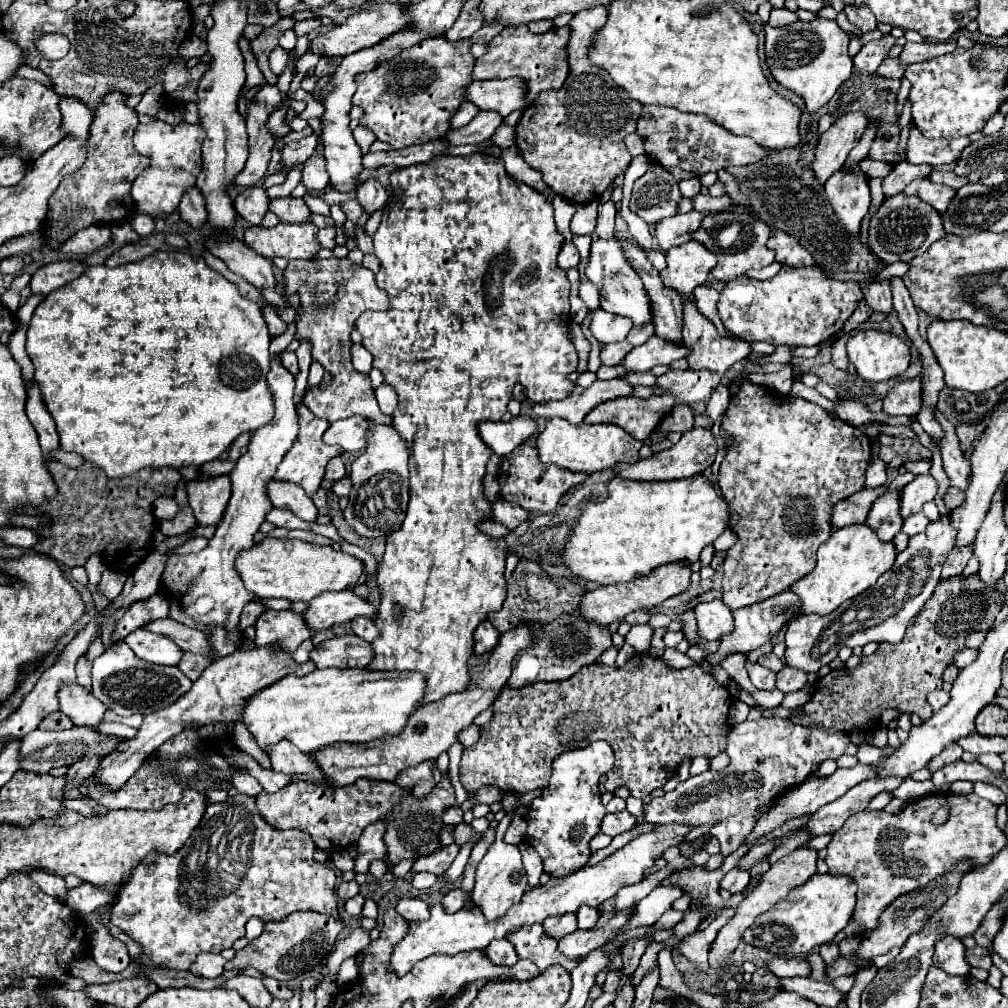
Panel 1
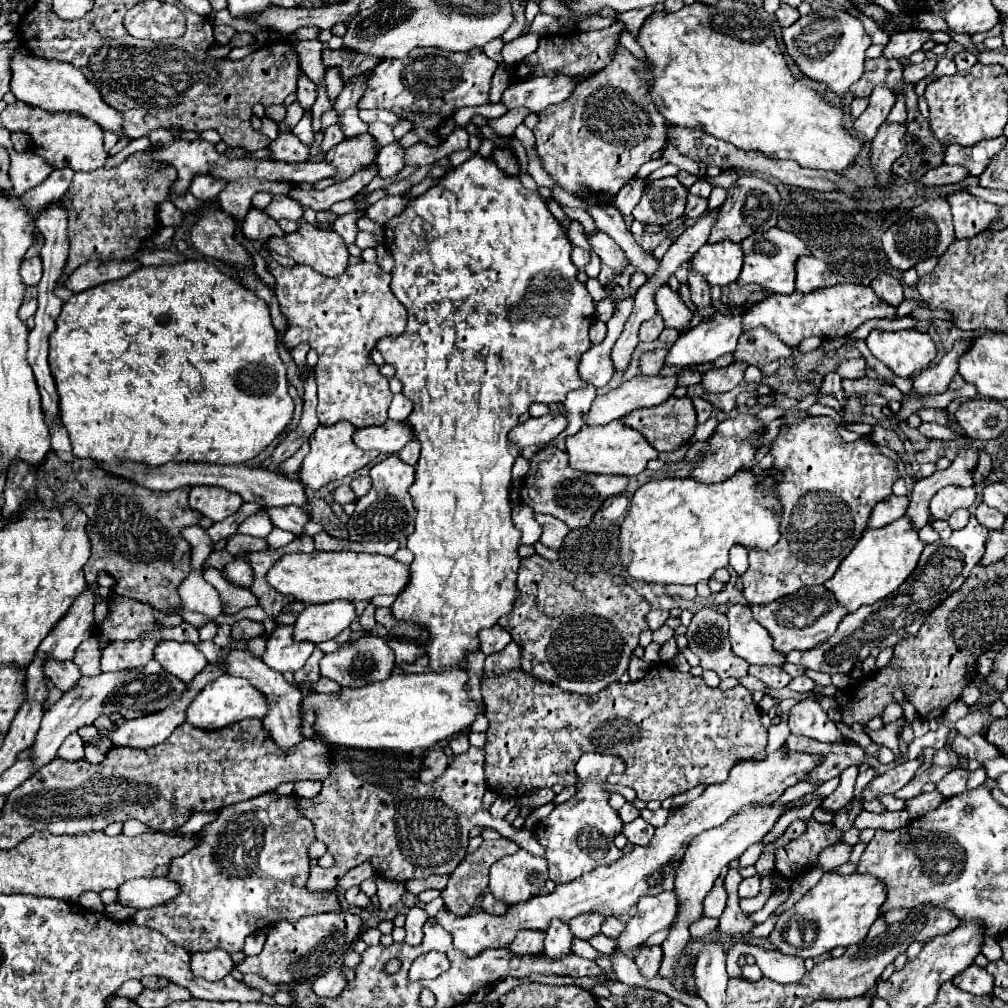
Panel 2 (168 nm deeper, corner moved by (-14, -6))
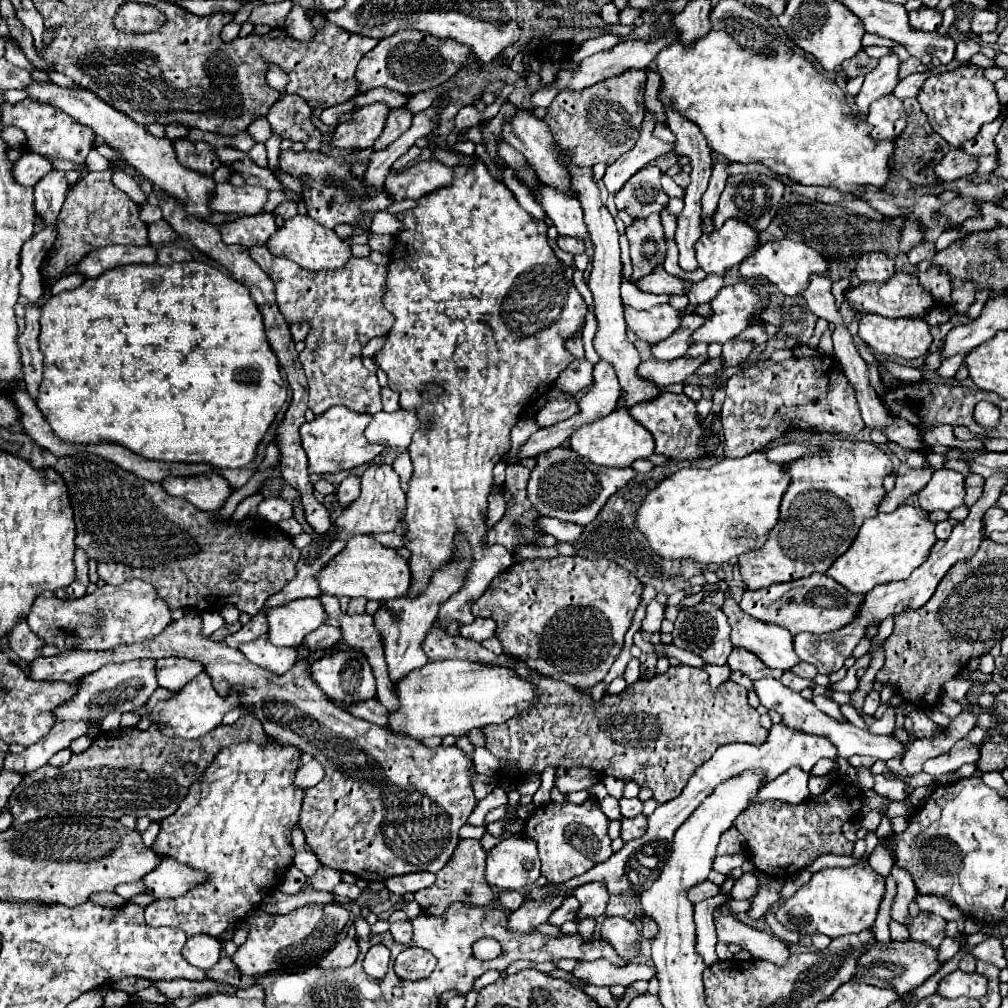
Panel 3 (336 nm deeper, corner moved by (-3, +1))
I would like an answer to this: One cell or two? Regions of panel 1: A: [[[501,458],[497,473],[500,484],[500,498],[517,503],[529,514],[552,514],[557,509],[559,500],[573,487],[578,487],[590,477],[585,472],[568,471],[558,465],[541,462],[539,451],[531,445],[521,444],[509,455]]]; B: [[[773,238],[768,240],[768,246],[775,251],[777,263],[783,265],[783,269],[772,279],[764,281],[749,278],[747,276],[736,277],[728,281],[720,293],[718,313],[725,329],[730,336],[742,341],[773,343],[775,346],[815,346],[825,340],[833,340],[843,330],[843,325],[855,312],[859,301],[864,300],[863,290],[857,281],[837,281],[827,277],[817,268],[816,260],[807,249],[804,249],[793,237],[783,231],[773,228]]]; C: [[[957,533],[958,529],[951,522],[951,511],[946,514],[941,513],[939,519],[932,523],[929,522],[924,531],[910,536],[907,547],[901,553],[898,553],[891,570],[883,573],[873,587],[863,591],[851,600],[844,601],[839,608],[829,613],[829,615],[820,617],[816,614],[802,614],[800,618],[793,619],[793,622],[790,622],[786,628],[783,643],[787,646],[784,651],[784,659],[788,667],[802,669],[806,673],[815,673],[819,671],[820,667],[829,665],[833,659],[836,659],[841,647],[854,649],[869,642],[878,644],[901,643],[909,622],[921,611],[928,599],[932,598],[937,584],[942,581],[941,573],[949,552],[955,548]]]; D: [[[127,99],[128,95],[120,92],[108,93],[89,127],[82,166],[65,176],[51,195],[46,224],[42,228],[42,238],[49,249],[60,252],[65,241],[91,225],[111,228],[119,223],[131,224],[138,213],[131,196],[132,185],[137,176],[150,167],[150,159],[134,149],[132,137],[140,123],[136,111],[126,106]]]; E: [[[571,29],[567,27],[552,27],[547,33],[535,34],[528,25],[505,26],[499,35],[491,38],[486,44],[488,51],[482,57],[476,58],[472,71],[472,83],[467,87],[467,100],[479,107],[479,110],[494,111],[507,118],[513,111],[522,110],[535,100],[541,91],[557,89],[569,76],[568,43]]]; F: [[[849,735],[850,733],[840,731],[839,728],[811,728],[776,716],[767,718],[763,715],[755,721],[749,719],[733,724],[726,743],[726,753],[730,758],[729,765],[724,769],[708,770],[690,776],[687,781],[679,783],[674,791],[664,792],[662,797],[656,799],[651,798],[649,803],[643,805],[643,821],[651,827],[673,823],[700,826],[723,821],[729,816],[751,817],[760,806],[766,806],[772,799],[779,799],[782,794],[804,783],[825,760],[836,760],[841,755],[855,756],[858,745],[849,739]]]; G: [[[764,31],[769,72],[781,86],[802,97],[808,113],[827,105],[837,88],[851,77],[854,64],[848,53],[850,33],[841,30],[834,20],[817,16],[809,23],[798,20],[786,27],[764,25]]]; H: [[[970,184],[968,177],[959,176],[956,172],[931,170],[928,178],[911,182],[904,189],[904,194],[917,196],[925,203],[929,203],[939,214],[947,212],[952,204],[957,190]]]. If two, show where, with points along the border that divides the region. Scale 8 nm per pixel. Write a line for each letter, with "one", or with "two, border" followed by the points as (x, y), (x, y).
A: one
B: two, border (815, 266), (803, 266), (797, 269), (783, 268)
C: one
D: one
E: two, border (473, 80), (509, 76), (521, 77), (526, 85), (525, 97), (527, 104)
F: one
G: one
H: two, border (927, 178), (934, 182), (946, 184), (956, 190)

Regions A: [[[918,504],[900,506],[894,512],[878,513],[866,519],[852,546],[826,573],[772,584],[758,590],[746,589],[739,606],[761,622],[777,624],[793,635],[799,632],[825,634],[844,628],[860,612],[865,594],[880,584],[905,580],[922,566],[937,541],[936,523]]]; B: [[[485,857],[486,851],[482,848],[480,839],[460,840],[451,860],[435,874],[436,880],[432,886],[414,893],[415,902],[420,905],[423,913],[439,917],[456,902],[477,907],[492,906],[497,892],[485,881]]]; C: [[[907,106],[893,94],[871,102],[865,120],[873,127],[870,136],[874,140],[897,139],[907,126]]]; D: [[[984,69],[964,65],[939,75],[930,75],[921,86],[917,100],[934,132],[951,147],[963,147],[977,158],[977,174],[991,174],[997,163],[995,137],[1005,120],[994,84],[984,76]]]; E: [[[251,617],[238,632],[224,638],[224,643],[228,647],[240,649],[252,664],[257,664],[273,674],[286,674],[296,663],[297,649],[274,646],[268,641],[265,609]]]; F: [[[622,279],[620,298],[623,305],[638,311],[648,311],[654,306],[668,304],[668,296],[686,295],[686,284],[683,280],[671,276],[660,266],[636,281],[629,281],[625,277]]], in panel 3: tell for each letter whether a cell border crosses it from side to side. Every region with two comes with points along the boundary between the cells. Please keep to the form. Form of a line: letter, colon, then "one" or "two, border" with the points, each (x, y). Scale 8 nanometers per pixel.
A: two, border (824, 573), (852, 592), (864, 595)
B: one
C: one
D: two, border (1000, 115), (992, 121), (984, 123), (978, 133), (963, 146)
E: two, border (266, 634), (263, 633), (254, 639), (244, 641), (239, 648)
F: two, border (633, 281), (642, 291), (650, 291), (654, 294), (666, 293), (668, 295)

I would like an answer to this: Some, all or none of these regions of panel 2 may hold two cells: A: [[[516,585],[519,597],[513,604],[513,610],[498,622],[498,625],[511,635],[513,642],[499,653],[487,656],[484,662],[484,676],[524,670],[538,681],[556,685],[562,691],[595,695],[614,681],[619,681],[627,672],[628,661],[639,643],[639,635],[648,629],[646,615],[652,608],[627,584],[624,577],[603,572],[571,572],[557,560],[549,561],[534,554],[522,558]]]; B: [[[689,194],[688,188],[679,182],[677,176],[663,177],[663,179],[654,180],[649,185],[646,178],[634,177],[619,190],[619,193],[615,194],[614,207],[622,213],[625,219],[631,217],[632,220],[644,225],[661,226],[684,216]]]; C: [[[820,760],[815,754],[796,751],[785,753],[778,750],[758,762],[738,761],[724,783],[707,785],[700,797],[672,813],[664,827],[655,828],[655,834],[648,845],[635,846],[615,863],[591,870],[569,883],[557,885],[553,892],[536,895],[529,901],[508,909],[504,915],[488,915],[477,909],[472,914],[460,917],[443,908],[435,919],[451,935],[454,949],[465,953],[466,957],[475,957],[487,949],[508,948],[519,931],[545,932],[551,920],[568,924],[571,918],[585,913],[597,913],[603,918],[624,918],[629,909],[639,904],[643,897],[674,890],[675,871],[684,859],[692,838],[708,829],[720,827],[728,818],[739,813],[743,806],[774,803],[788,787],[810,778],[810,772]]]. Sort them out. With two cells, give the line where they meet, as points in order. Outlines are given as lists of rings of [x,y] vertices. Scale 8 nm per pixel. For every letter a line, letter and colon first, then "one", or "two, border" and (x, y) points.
A: two, border (513, 642), (520, 649), (522, 669)
B: two, border (646, 183), (637, 204), (632, 209), (631, 216)
C: one

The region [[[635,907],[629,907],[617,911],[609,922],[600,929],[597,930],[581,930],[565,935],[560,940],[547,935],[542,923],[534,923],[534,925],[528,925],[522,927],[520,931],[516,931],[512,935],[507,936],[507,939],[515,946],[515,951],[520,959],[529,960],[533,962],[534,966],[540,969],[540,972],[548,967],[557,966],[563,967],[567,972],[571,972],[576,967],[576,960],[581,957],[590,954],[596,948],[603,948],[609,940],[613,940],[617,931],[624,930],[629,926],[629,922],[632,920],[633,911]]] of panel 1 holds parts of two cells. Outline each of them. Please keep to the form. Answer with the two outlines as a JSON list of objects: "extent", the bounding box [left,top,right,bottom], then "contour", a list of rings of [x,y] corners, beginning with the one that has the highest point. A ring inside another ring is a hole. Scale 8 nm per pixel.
[{"extent":[558,907,635,961],"contour":[[[635,907],[617,911],[609,922],[597,930],[581,930],[565,935],[558,940],[558,951],[568,959],[576,961],[579,957],[590,954],[596,948],[603,948],[609,940],[613,940],[617,931],[624,930],[632,920]]]},{"extent":[507,923,576,972],"contour":[[[542,923],[522,927],[520,931],[507,936],[507,939],[515,946],[518,957],[533,962],[540,972],[557,965],[567,972],[576,967],[574,960],[558,951],[558,940],[545,933]]]}]

